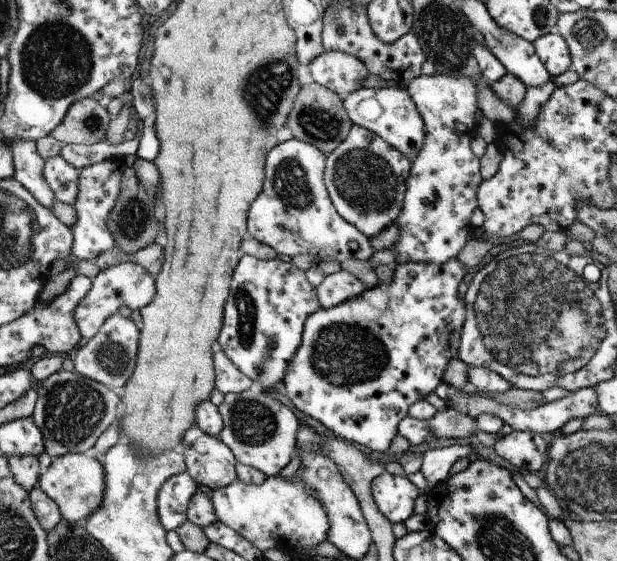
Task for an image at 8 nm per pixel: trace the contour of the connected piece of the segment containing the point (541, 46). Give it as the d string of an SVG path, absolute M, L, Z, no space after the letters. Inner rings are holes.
M552 32L535 40L532 44L551 77L558 76L570 69L573 58L566 38L562 34Z

